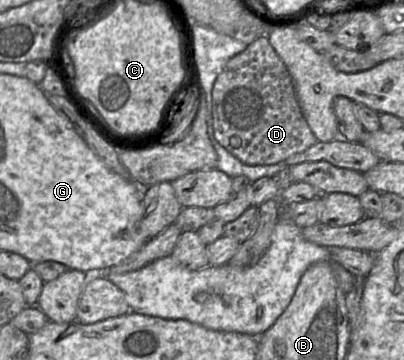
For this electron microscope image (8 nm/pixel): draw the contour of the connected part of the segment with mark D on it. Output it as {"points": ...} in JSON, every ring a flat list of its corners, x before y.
{"points":[[267,36,258,37,227,62,212,89,212,114,216,140,247,165,282,164,290,156,305,151,318,141,302,114,293,80]]}

